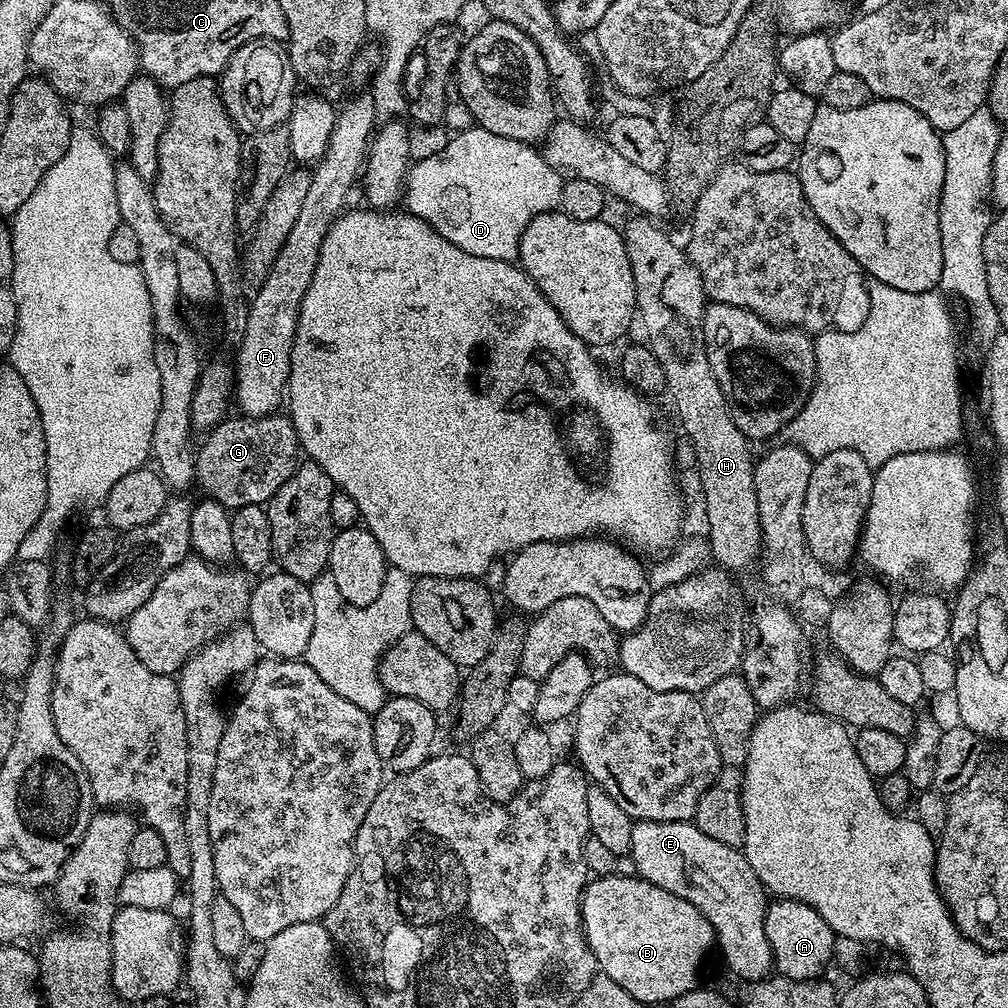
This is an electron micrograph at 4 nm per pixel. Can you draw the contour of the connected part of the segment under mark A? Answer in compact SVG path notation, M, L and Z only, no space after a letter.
M776 898L766 910L764 926L772 947L774 968L779 975L791 980L818 980L825 975L828 963L833 963L837 935L830 930L830 926L826 926L826 918L822 918L818 910L797 900Z

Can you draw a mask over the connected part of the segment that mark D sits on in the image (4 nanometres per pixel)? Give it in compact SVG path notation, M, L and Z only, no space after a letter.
M471 131L455 133L438 154L415 161L404 177L402 200L407 211L426 221L446 242L466 250L466 254L512 262L519 257L520 235L525 226L538 214L560 208L565 181L561 173L545 165L541 153L531 144L501 136L472 135Z

